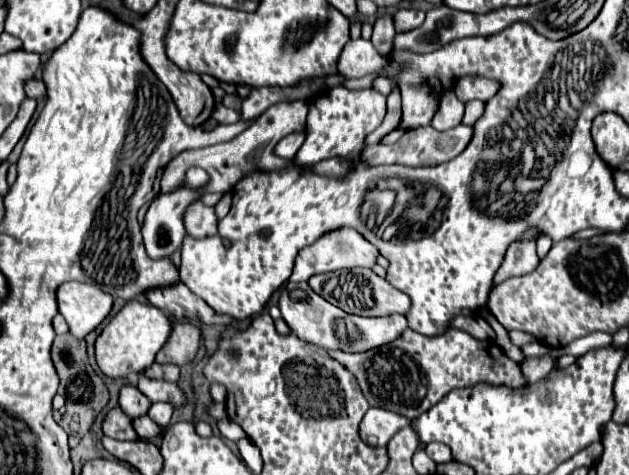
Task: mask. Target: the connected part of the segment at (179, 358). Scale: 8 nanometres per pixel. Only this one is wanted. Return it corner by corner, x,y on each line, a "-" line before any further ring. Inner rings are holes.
182,323
174,325
170,341
166,343
164,349
156,355
158,363
174,363
178,367
188,365
194,361
198,353
198,339
200,339
200,329
192,323

